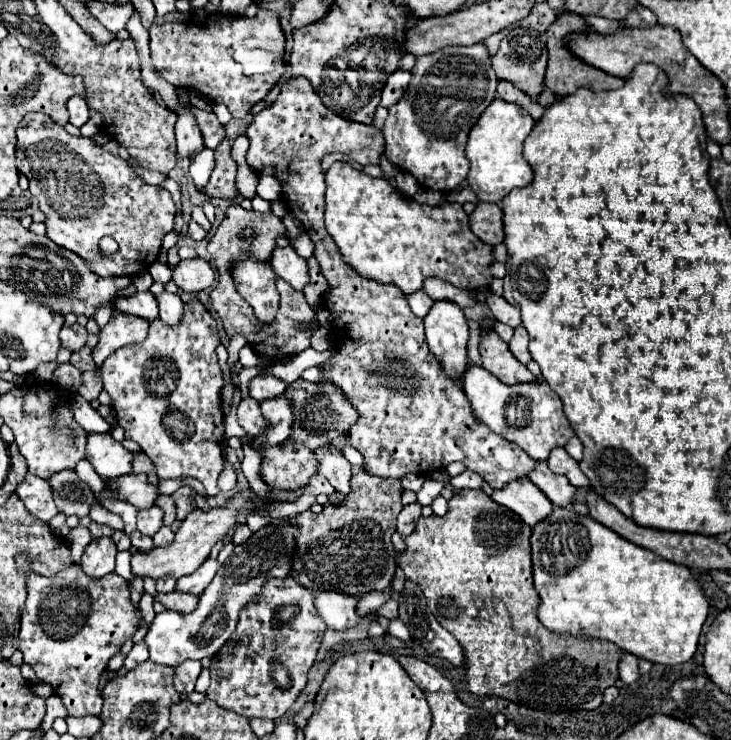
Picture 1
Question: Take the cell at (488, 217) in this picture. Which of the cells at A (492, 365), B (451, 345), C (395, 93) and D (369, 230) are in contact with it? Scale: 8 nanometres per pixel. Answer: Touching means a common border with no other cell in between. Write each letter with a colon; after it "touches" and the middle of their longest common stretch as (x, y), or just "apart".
A: apart
B: apart
C: apart
D: touches (477, 236)

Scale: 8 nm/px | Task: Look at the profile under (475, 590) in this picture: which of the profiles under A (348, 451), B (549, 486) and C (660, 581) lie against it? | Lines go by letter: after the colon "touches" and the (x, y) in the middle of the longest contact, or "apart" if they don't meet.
A: apart
B: apart
C: touches (538, 604)

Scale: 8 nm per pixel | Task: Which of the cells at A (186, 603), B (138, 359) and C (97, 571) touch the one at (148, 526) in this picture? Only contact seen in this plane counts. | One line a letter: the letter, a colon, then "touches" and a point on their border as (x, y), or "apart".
A: apart
B: apart
C: apart

